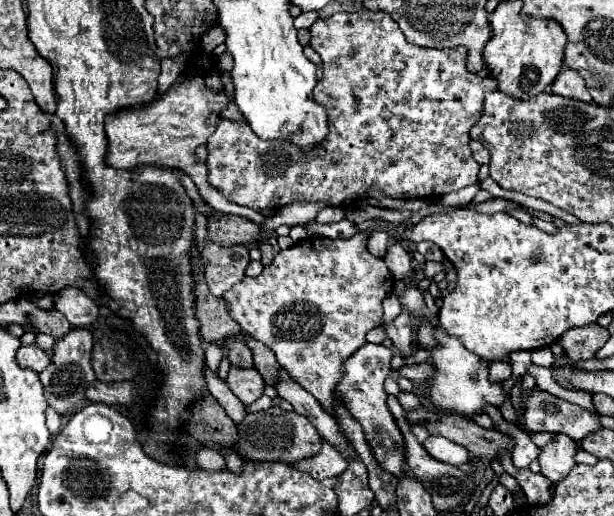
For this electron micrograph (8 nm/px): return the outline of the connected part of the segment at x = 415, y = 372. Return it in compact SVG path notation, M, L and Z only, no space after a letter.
M428 363L415 364L414 366L404 365L399 370L400 375L409 380L424 381L430 379L434 375L434 369Z

